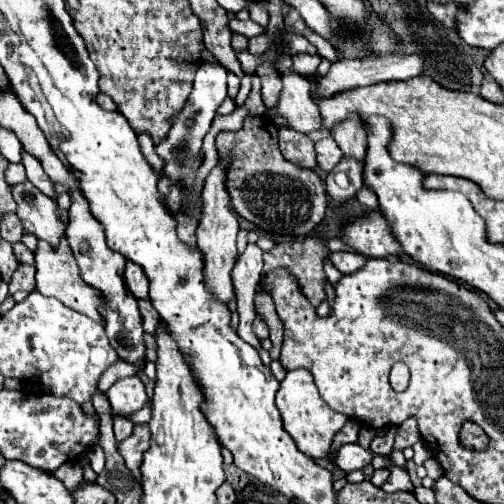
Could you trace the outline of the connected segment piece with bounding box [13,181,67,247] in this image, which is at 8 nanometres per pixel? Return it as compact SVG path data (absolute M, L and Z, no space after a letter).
M29 181L13 185L13 197L19 205L17 217L23 223L23 231L51 243L51 247L59 247L67 225L59 215L57 203L51 197L43 195Z

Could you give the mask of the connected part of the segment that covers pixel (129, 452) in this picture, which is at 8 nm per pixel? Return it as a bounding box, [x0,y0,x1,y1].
[117,425,149,479]

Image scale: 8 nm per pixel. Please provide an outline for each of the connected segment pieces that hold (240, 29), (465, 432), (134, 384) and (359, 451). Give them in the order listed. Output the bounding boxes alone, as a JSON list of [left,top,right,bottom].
[[229,19,265,37],[461,421,489,451],[107,377,149,415],[331,443,373,471]]

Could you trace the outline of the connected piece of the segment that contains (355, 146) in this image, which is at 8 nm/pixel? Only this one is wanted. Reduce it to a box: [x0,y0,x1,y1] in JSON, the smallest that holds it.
[331,117,367,161]

